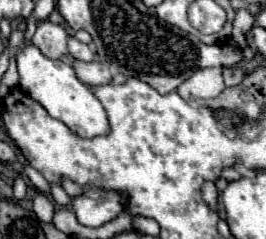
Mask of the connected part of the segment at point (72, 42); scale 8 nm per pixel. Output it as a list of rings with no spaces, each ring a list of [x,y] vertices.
[[[74,36],[68,38],[68,52],[70,52],[70,56],[76,58],[76,60],[84,60],[84,62],[94,60],[94,52],[92,52],[86,44],[82,44],[80,40],[76,40]]]

